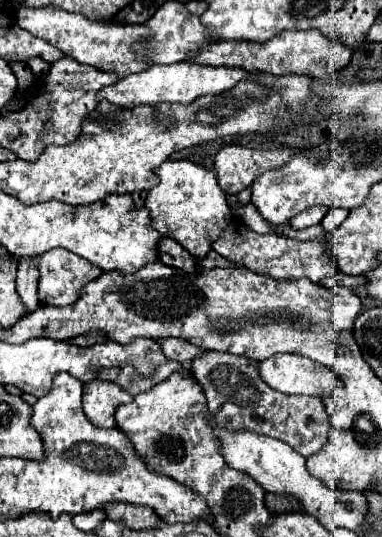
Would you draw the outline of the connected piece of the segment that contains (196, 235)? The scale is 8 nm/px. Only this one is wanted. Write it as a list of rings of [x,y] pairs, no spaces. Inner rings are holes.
[[[165,161],[155,169],[159,185],[147,193],[145,207],[151,215],[151,225],[165,237],[175,239],[193,257],[203,259],[211,251],[213,241],[231,221],[227,195],[219,189],[215,171],[209,171],[191,161]]]

